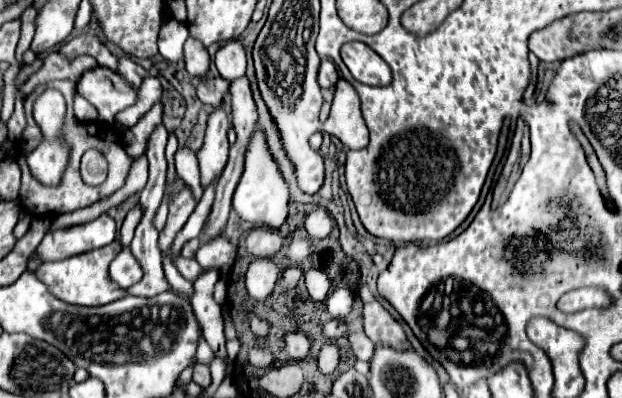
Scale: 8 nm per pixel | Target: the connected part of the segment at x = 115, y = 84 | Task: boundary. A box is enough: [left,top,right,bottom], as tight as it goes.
[78,67,138,125]

